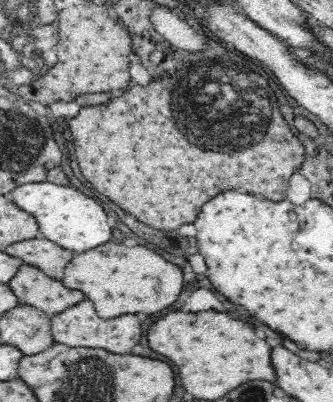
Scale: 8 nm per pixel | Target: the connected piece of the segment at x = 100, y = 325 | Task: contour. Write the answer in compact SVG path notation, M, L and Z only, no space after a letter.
M82 300L80 304L55 314L51 317L52 338L60 344L68 346L88 346L88 348L104 348L114 354L130 354L132 348L140 342L142 330L140 320L134 314L124 314L120 318L102 320L98 318L90 300Z

